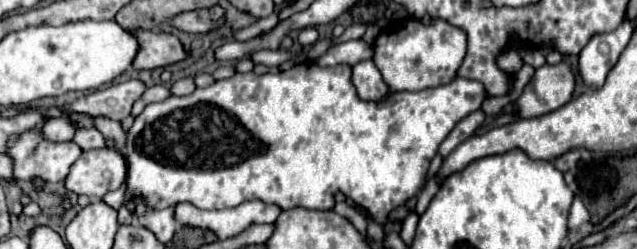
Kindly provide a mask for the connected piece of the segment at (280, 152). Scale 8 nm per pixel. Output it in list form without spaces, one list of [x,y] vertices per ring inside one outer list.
[[[301,62],[301,64],[295,64],[293,68],[279,72],[279,74],[255,74],[255,72],[235,74],[227,80],[217,80],[207,88],[197,88],[189,96],[169,96],[163,102],[145,106],[145,110],[135,118],[135,124],[127,132],[127,144],[125,144],[125,156],[129,160],[127,192],[125,192],[127,210],[133,212],[137,200],[145,202],[145,206],[153,206],[153,210],[167,208],[167,206],[173,206],[179,202],[189,202],[189,204],[203,208],[203,210],[231,208],[231,206],[239,206],[241,202],[247,202],[247,200],[263,200],[267,204],[277,204],[283,210],[291,210],[297,206],[309,208],[309,210],[331,210],[335,204],[333,194],[343,192],[355,204],[365,206],[377,224],[385,224],[389,220],[389,214],[397,206],[405,204],[405,200],[413,198],[419,192],[419,188],[425,182],[429,162],[437,154],[439,144],[451,134],[451,130],[457,126],[457,122],[461,122],[465,116],[469,116],[471,112],[481,108],[483,100],[487,98],[487,92],[485,92],[485,86],[477,80],[455,78],[451,84],[445,84],[445,86],[425,88],[419,92],[393,92],[379,102],[363,102],[363,100],[359,100],[359,96],[355,92],[351,76],[352,68],[347,64],[323,68],[315,62],[311,62],[311,64]]]

